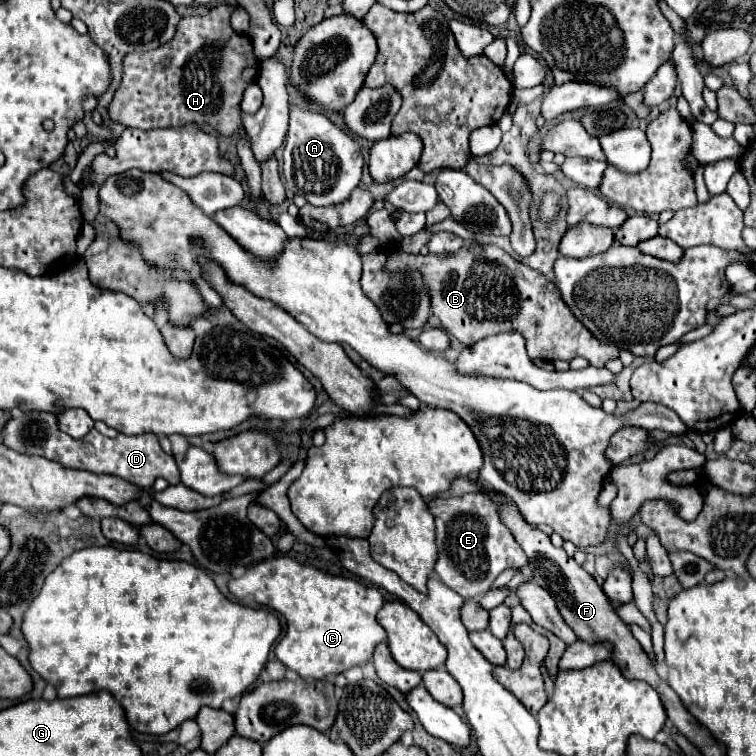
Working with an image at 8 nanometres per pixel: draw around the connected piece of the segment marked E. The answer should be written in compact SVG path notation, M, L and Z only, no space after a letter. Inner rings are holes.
M469 492L451 498L433 498L429 510L435 518L435 542L439 558L435 562L435 574L451 590L467 598L477 598L491 590L495 578L505 568L523 568L527 558L513 534L501 524L497 506L479 492Z

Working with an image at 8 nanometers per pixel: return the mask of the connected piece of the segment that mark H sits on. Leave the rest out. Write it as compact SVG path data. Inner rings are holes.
M221 4L205 16L181 18L173 40L149 52L127 54L119 90L107 106L109 118L141 130L195 122L209 124L225 136L239 134L239 102L247 84L257 78L259 66L249 38L229 26L229 14L231 8Z

